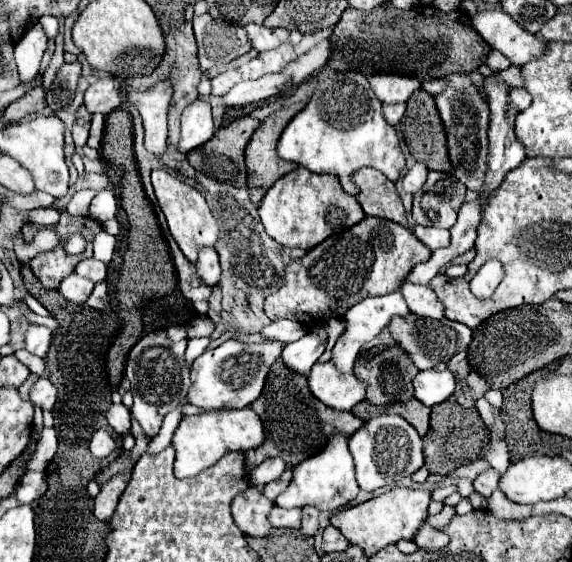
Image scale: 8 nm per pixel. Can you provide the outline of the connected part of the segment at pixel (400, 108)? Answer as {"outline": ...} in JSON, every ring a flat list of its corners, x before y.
{"outline":[[382,103,384,107,384,117,386,117,386,121,390,123,390,125,398,125,400,123,400,119,402,119,402,115,404,115,404,111,406,111,406,103]]}

